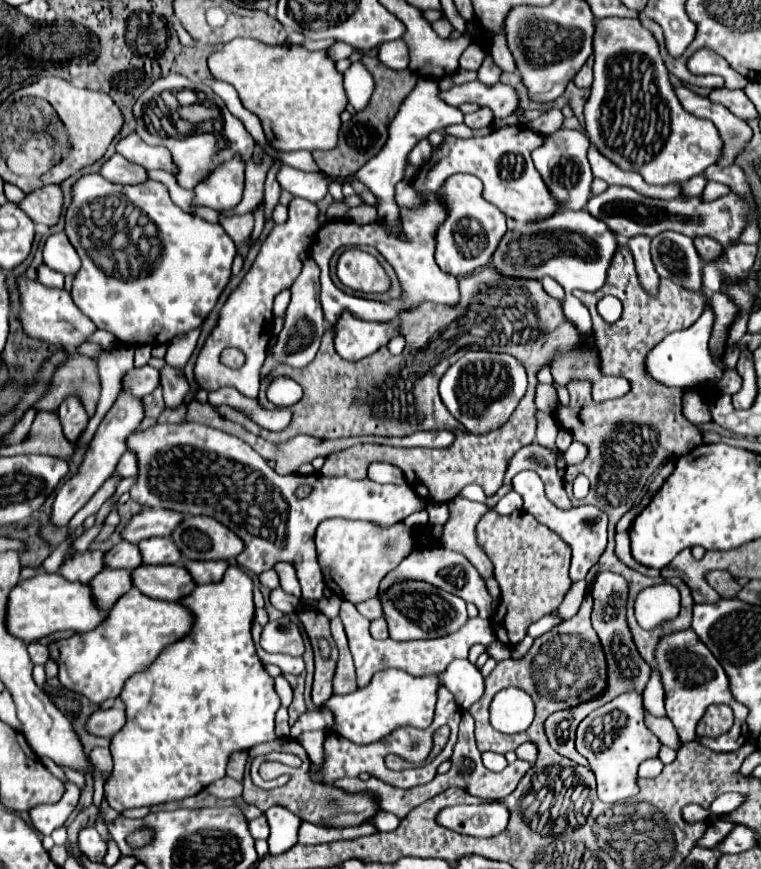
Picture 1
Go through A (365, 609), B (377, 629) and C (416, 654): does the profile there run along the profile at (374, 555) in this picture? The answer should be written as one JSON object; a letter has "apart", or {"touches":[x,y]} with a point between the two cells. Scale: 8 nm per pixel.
{"A":{"touches":[366,599]},"B":"apart","C":{"touches":[348,601]}}

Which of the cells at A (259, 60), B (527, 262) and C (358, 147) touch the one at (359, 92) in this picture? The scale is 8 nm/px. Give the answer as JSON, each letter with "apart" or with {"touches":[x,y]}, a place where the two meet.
{"A":{"touches":[343,88]},"B":"apart","C":{"touches":[373,86]}}

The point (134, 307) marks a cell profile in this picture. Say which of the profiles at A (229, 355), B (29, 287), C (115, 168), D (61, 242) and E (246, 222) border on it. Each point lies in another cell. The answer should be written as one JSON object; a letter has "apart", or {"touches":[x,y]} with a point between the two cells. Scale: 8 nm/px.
{"A":"apart","B":{"touches":[82,311]},"C":{"touches":[113,182]},"D":{"touches":[75,251]},"E":{"touches":[229,235]}}

